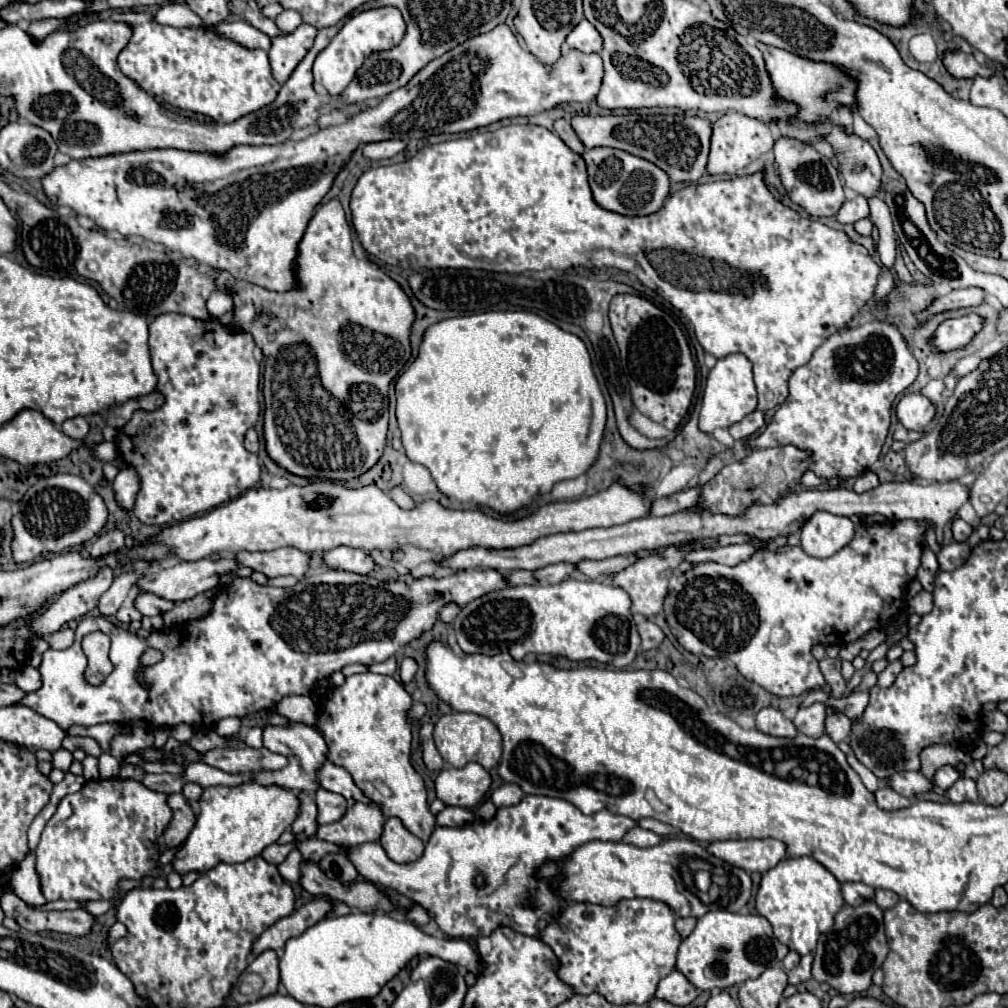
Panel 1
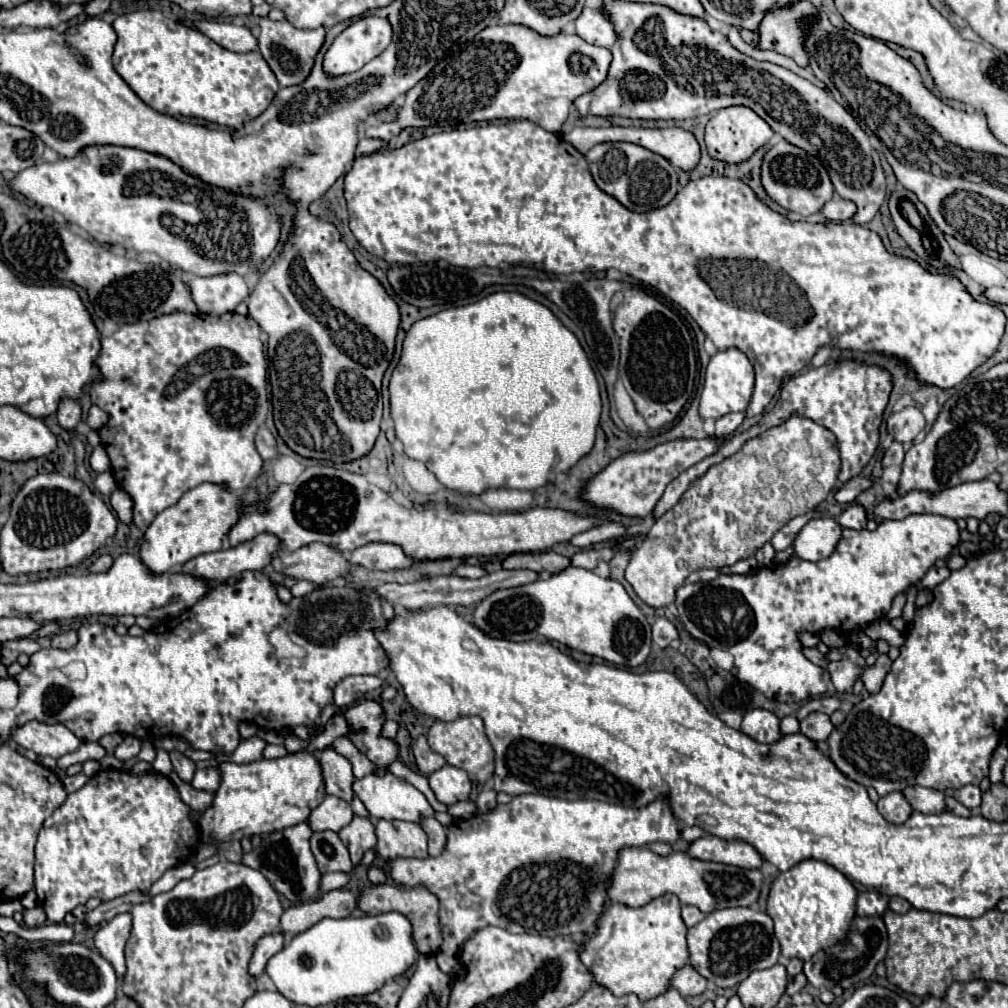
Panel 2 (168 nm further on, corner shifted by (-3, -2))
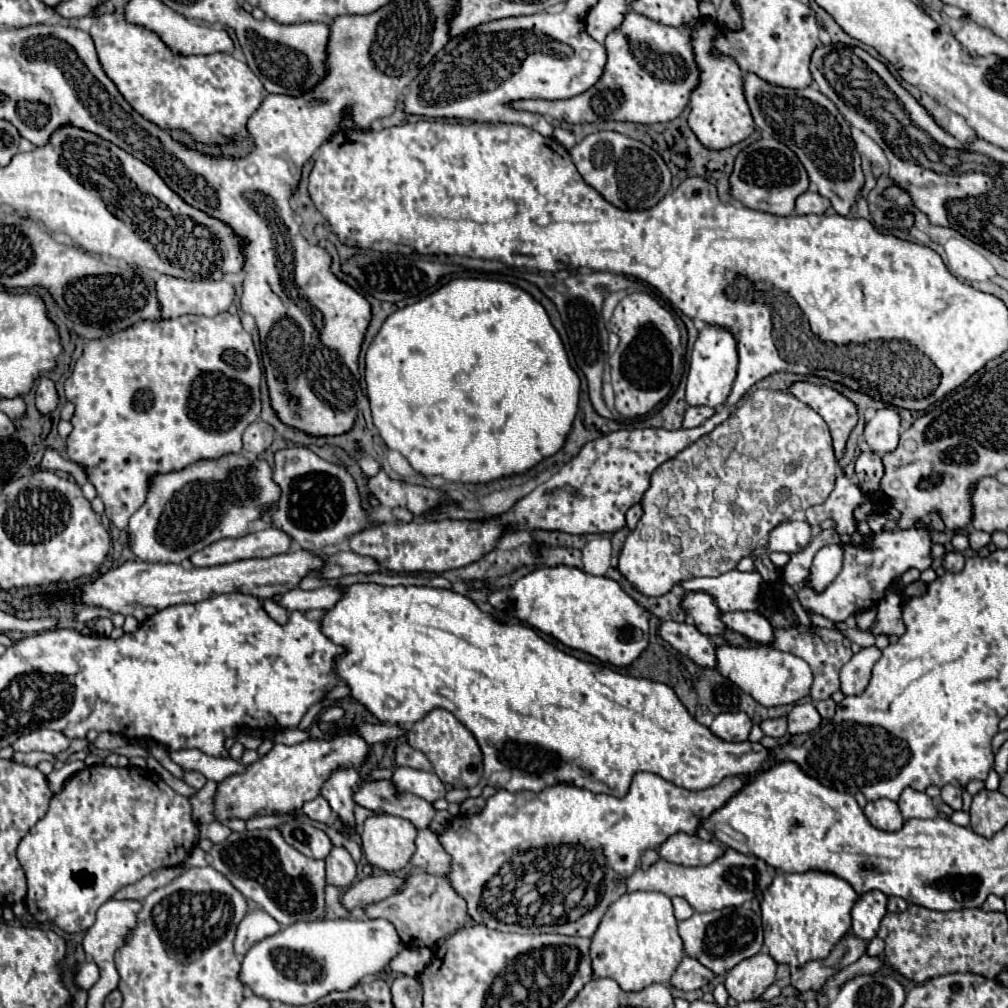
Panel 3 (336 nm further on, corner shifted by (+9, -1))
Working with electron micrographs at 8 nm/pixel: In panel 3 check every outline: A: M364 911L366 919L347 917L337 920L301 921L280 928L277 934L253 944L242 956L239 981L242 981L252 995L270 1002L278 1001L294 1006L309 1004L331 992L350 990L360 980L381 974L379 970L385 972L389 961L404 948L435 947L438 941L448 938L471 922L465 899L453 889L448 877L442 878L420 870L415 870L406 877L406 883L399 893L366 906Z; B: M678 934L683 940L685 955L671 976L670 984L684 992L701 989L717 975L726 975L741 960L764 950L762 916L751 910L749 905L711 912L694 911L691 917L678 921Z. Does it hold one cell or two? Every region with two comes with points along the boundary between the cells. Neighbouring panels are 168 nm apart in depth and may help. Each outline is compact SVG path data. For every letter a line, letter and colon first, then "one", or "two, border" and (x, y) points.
A: two, border (367, 918), (386, 919), (394, 927), (396, 934), (406, 946)
B: two, border (685, 954), (696, 958), (716, 975)

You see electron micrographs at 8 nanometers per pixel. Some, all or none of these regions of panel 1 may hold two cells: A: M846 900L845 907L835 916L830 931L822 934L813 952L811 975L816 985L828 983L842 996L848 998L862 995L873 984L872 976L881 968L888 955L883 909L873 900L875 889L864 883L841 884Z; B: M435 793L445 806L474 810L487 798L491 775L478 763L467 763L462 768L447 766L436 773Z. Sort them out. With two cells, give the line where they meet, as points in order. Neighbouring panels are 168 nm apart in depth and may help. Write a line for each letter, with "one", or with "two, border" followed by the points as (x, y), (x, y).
A: two, border (872, 900), (869, 899), (858, 906), (846, 904)
B: one

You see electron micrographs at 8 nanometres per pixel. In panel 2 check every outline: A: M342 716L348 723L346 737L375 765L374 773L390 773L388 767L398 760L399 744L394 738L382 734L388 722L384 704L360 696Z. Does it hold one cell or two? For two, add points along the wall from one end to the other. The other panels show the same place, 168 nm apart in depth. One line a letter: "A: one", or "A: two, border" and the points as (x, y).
A: one

